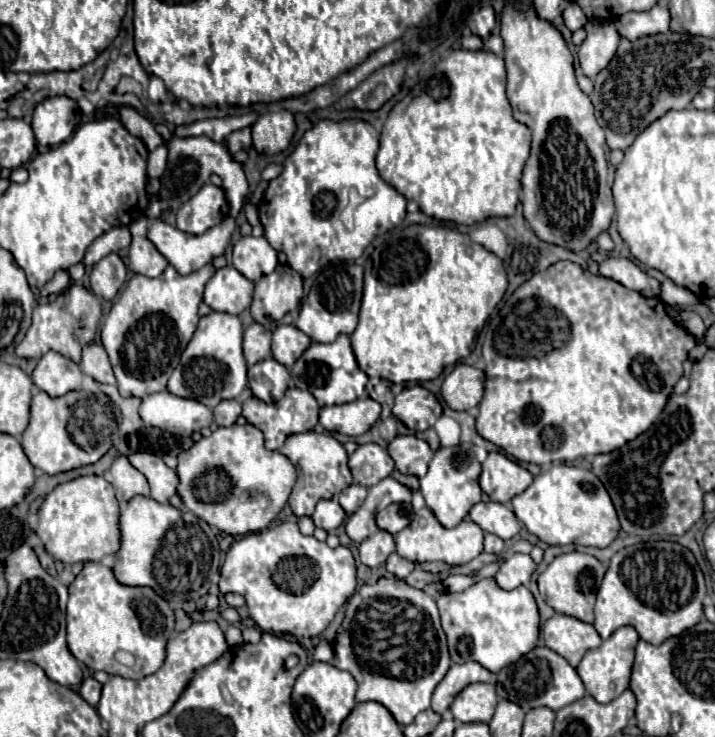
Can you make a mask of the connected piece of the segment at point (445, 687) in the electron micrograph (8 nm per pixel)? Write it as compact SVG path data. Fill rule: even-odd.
M468 661L468 663L454 663L446 677L438 683L438 687L434 689L432 695L432 709L436 709L436 713L444 713L450 703L454 701L454 697L468 685L472 683L492 683L492 673L488 669L484 669L482 665L476 665L476 661Z

